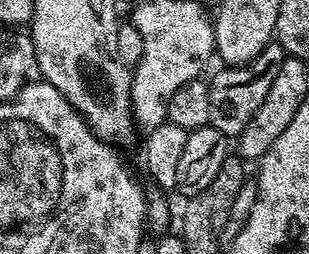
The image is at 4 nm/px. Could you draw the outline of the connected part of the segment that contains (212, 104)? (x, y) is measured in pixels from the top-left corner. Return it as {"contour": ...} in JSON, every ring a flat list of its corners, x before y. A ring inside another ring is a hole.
{"contour":[[272,40,268,46,261,48,261,52,253,60,249,60,243,66,229,66,219,68,215,79,210,79,209,85,209,116,211,126,217,128,228,140,238,139,239,133,253,120,257,108,265,104,265,96,273,85,277,71,281,68,285,57,284,50,279,42]]}

